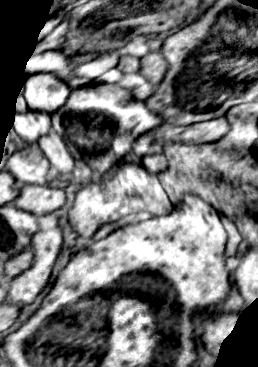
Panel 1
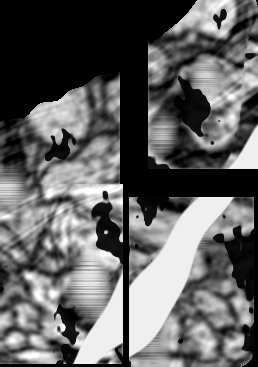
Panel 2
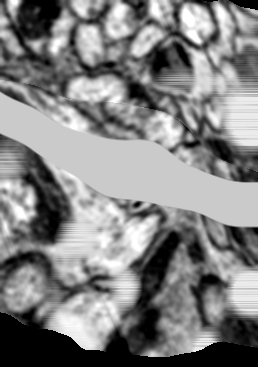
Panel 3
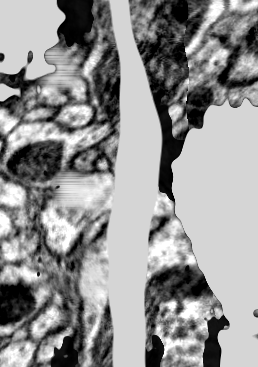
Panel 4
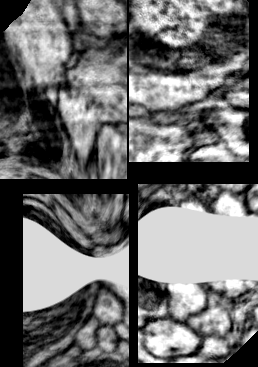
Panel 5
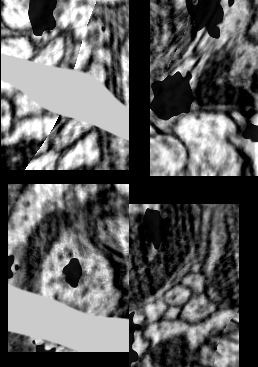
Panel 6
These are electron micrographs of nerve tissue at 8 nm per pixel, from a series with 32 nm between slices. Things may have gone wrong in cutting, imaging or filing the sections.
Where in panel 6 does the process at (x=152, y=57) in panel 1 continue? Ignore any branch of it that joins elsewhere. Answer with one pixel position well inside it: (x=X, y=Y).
(x=196, y=281)

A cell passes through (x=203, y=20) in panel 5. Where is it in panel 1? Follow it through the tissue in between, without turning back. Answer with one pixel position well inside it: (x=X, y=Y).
(x=115, y=323)

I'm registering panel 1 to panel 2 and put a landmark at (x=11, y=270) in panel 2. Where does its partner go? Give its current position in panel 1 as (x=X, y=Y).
(x=172, y=114)

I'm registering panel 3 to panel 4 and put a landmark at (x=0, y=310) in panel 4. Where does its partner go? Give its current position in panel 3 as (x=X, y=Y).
(x=30, y=7)

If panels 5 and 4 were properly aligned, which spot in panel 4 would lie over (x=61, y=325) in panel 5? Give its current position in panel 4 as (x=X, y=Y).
(x=107, y=81)

